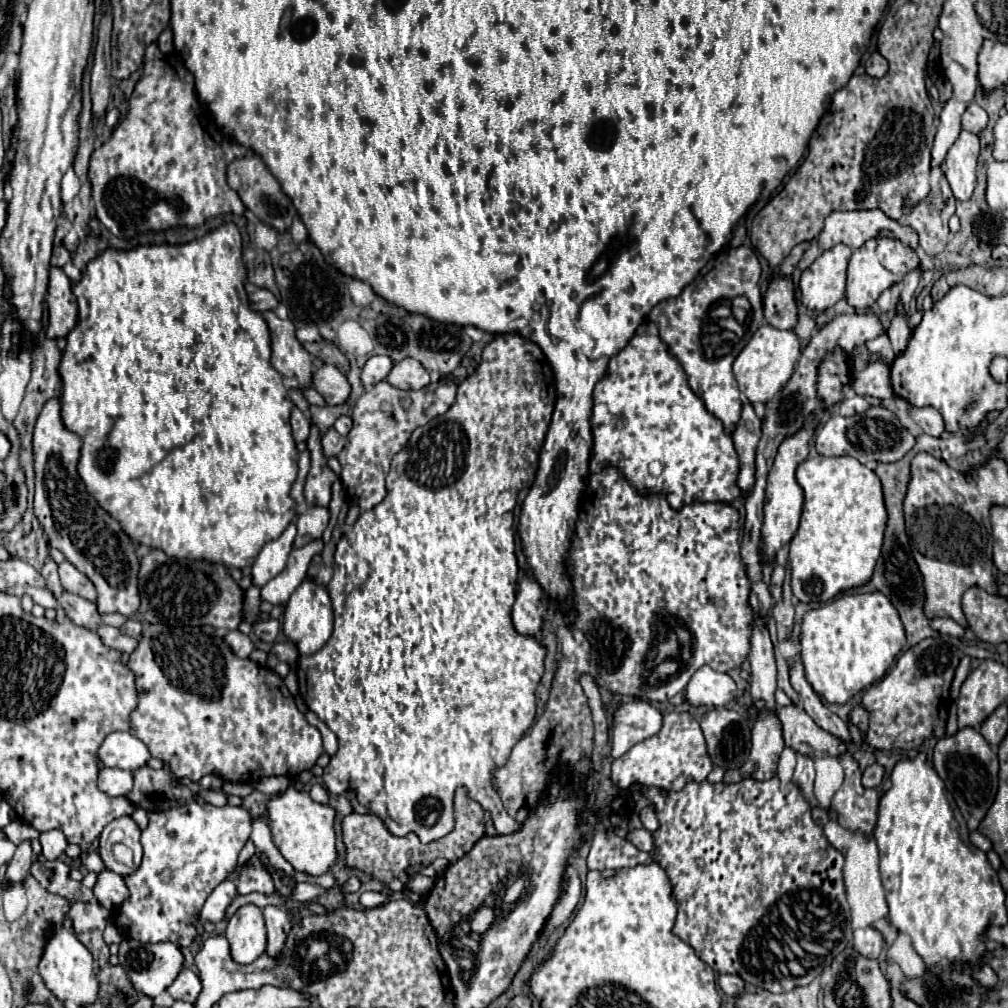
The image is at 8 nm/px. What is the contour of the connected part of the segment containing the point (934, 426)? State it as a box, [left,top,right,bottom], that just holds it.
[910,407,944,437]

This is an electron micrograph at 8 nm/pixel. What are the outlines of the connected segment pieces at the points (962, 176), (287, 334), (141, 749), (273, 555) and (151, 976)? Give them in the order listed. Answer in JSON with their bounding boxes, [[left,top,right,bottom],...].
[[944,129,980,201],[264,311,312,389],[100,733,150,771],[252,523,296,587],[118,939,184,997]]

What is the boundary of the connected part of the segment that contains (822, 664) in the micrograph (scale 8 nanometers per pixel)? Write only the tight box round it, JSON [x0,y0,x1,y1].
[800,591,906,703]

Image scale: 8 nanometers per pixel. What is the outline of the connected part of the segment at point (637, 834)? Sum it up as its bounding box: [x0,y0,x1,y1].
[628,829,654,851]

